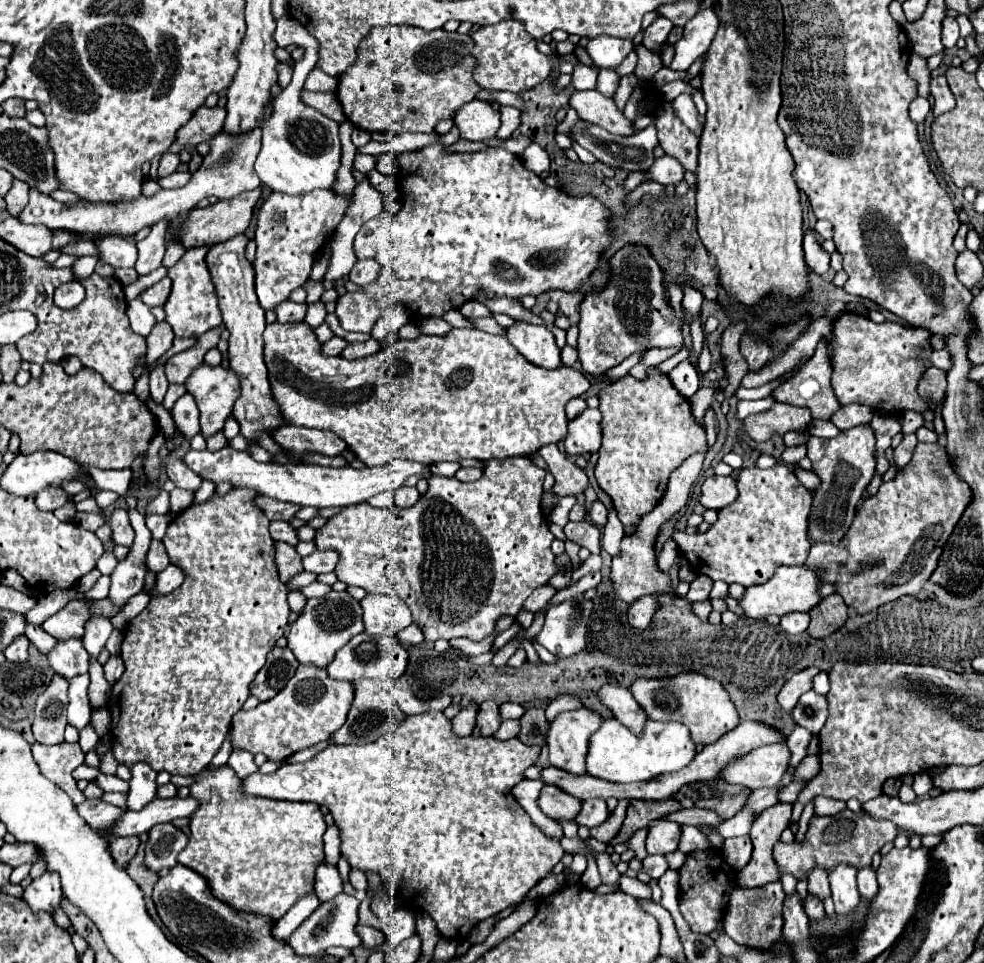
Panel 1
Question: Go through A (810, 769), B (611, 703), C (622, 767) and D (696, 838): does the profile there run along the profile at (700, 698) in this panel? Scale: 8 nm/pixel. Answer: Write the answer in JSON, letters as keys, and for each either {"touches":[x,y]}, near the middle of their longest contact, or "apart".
{"A":"apart","B":{"touches":[637,703]},"C":{"touches":[677,722]},"D":"apart"}

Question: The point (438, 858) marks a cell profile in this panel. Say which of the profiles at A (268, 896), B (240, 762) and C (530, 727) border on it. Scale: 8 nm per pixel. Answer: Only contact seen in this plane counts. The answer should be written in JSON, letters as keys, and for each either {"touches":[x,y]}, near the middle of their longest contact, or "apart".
{"A":{"touches":[274,798]},"B":{"touches":[249,775]},"C":{"touches":[527,744]}}

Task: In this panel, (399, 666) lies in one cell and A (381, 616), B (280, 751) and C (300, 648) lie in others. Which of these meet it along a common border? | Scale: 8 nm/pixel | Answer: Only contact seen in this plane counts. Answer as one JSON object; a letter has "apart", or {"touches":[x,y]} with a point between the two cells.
{"A":{"touches":[379,635]},"B":{"touches":[336,678]},"C":{"touches":[341,648]}}

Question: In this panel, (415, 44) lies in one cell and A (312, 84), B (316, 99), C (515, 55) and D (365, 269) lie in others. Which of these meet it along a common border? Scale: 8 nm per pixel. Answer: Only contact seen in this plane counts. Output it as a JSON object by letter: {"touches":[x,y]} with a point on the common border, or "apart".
{"A":{"touches":[337,85]},"B":{"touches":[340,105]},"C":{"touches":[474,59]},"D":"apart"}

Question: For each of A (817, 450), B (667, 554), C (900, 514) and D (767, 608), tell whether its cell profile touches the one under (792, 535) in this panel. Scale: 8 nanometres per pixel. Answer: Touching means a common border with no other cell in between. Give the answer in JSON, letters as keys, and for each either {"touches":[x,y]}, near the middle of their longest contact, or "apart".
{"A":{"touches":[807,518]},"B":{"touches":[677,545]},"C":{"touches":[807,553]},"D":{"touches":[774,572]}}

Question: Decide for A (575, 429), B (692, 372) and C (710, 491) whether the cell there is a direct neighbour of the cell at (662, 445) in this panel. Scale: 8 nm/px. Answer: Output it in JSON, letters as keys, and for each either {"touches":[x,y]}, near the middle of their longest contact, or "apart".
{"A":{"touches":[600,428]},"B":{"touches":[676,388]},"C":"apart"}

